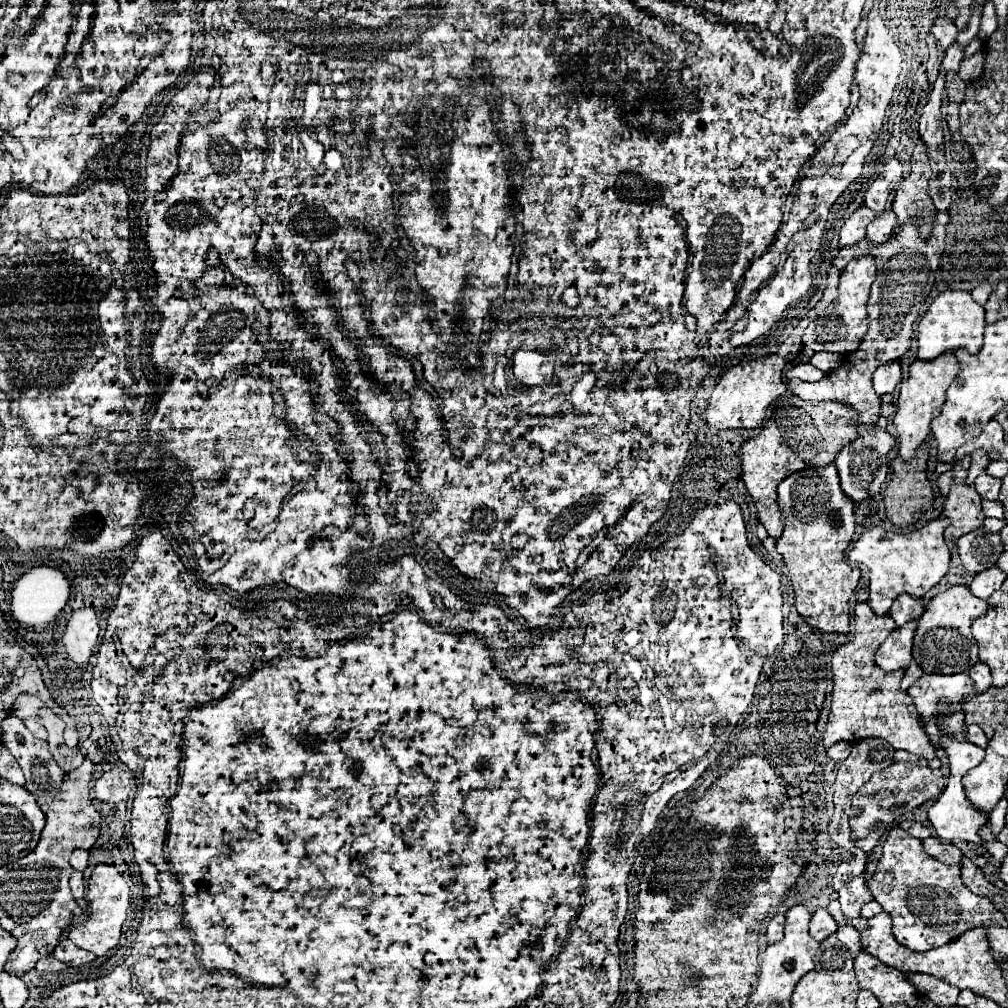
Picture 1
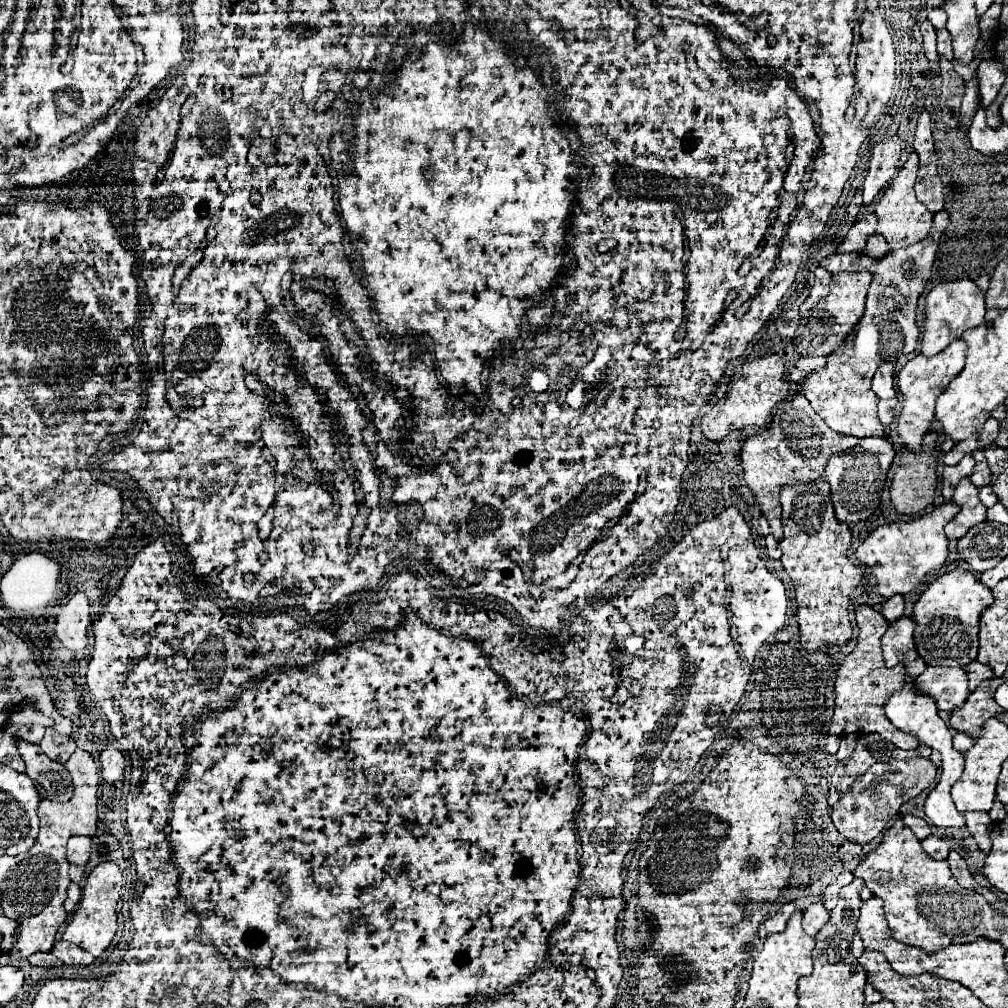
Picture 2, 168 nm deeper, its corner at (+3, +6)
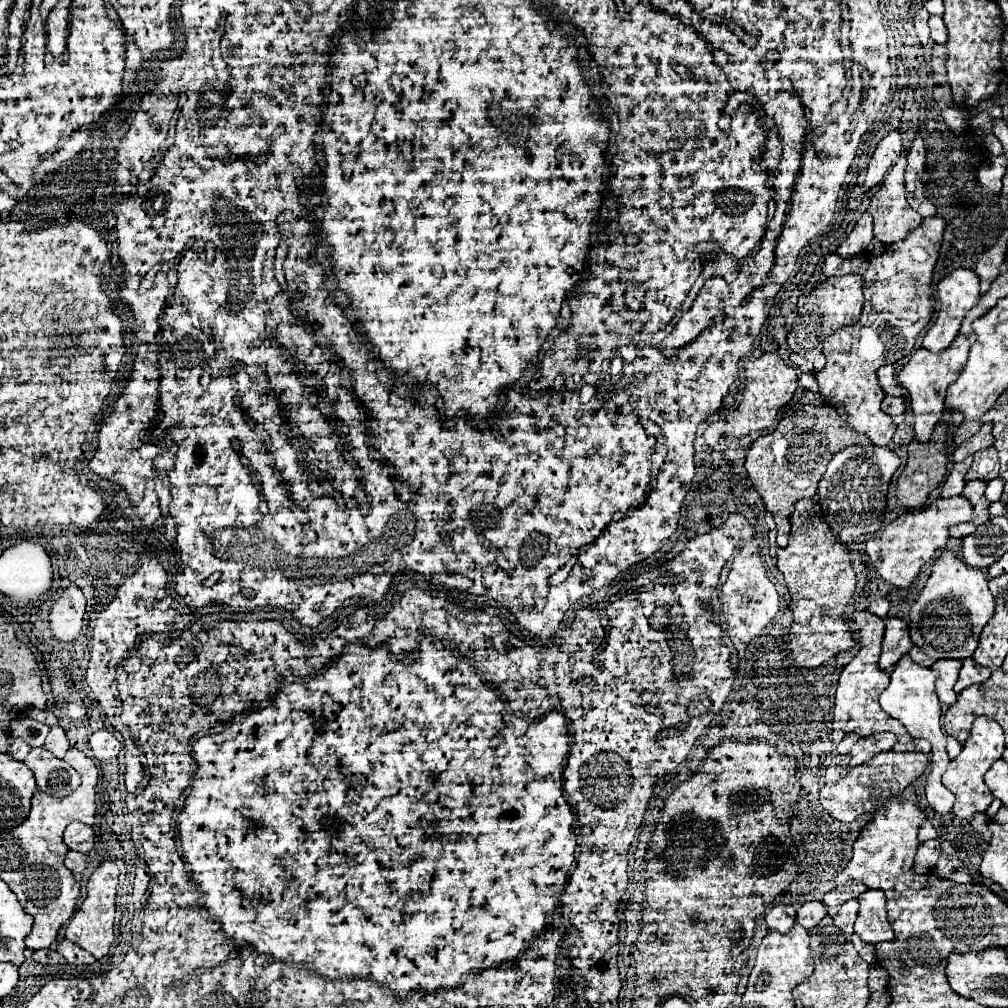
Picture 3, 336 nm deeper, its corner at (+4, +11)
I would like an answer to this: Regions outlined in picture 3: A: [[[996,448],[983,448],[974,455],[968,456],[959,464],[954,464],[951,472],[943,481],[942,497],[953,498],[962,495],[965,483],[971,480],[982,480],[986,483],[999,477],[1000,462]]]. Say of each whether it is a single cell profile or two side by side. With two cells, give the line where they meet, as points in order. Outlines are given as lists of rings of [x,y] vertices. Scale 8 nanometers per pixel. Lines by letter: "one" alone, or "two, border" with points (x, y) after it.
A: two, border (973, 455), (972, 463), (964, 476), (965, 482)

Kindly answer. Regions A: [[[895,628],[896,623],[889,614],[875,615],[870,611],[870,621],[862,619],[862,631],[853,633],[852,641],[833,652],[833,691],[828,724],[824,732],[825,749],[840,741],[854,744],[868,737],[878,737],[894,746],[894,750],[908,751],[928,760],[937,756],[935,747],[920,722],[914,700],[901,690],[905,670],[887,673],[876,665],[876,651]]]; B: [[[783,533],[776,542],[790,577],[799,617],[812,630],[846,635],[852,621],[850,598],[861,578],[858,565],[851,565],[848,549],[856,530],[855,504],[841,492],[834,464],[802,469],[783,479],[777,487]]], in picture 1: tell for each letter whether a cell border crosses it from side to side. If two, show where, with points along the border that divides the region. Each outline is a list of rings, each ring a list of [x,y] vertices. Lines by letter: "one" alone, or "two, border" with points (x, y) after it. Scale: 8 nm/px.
A: one
B: one

